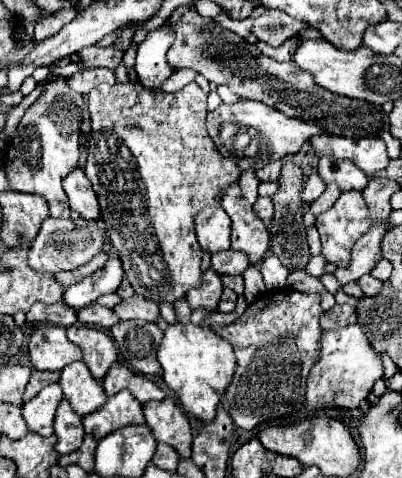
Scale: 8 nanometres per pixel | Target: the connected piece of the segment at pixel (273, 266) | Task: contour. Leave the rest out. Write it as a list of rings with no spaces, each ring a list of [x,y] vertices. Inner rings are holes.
[[[269,255],[261,261],[261,275],[263,275],[263,281],[265,281],[267,289],[285,287],[289,273],[291,271],[285,265],[281,265],[281,261],[275,255]]]

